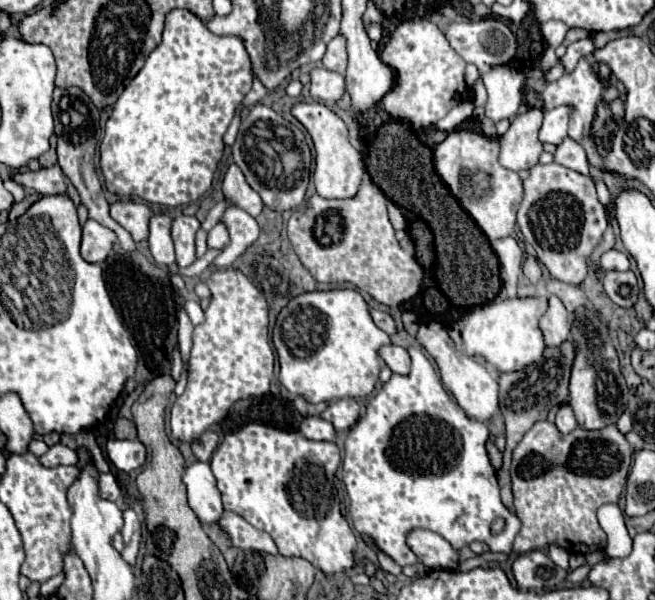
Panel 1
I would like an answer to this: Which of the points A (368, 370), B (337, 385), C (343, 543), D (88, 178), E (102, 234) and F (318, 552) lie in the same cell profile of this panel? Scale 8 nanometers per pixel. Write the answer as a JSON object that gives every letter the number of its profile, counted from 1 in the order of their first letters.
{"A":1,"B":1,"C":2,"D":3,"E":4,"F":2}

